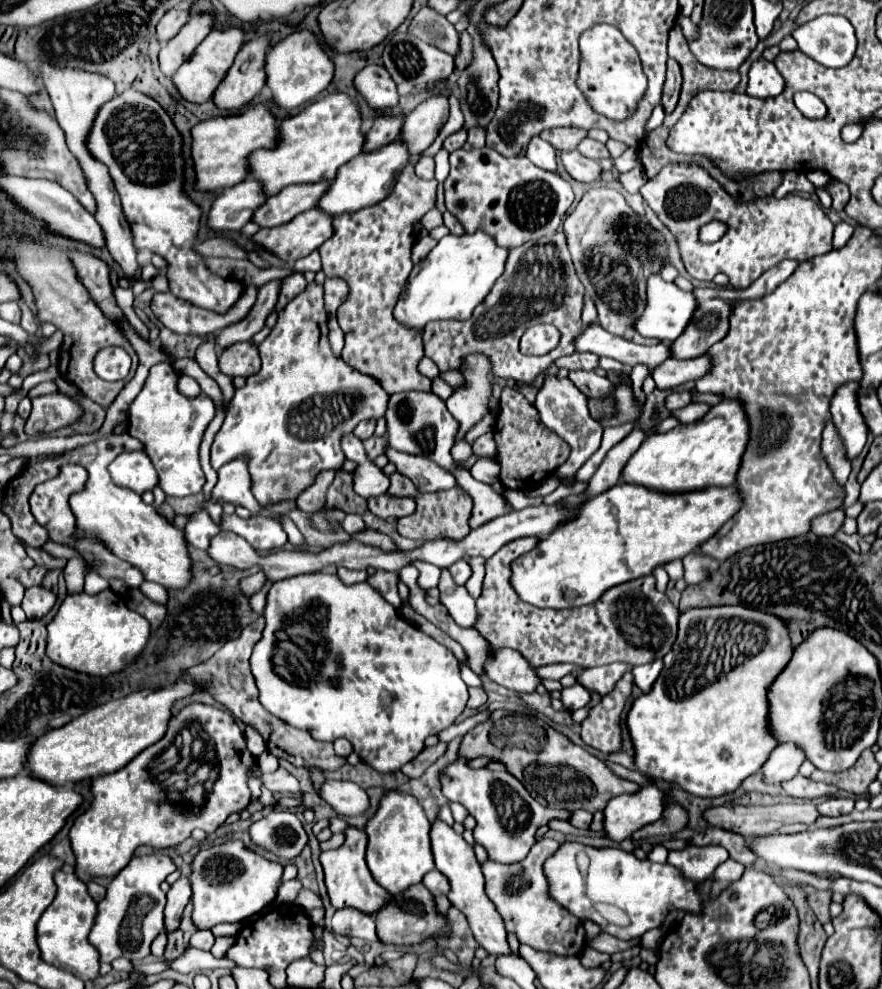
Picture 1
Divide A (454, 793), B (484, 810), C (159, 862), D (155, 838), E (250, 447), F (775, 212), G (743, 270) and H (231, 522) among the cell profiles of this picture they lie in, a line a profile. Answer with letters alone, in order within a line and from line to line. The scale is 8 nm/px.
A B
C
D
E
F G
H

